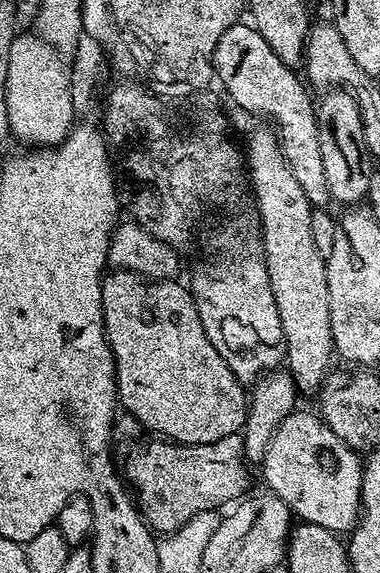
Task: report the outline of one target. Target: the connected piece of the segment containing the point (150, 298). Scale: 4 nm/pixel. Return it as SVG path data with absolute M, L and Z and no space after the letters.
M127 269L110 271L102 279L102 314L104 315L104 327L106 328L106 342L110 344L110 350L114 356L114 382L118 388L118 404L129 416L133 417L139 426L146 429L155 429L159 438L173 441L180 445L199 445L200 443L216 443L216 439L224 439L224 435L232 435L239 432L246 424L246 410L248 408L248 393L243 382L236 379L236 375L220 359L220 351L212 347L212 339L204 331L204 323L200 323L200 315L196 311L196 303L189 288L181 285L181 280L167 279L155 281L129 273Z

